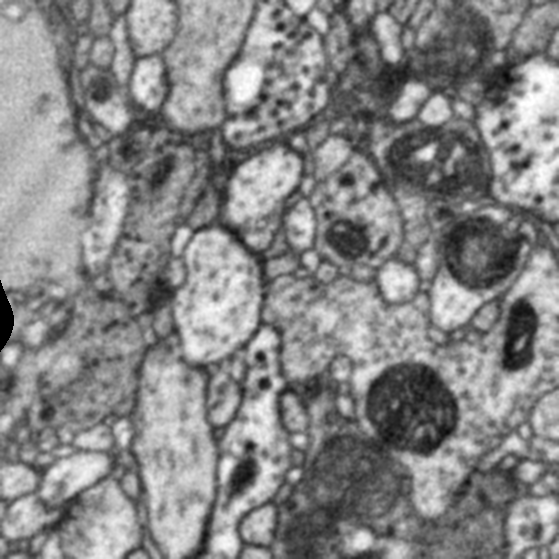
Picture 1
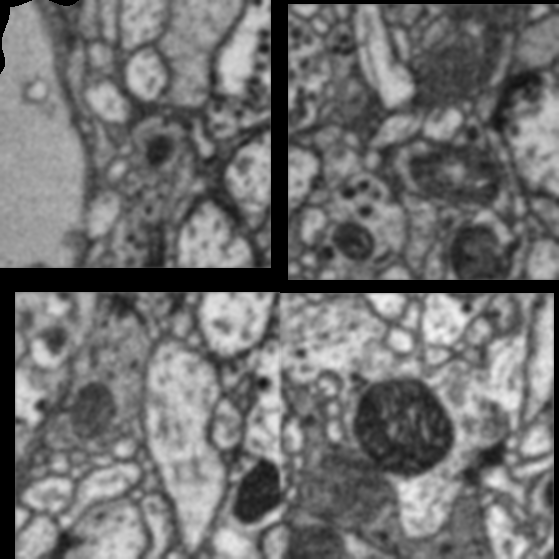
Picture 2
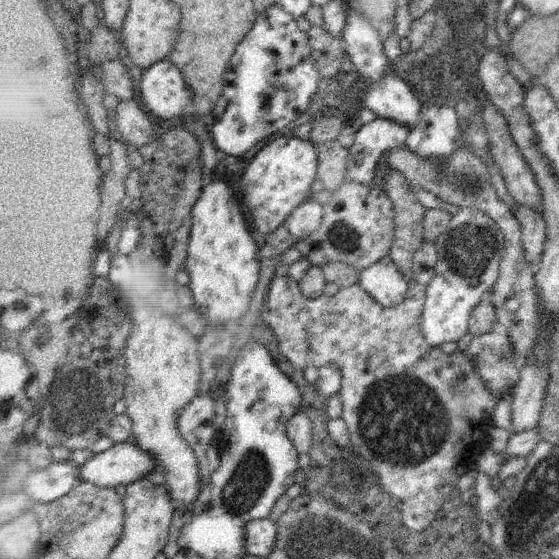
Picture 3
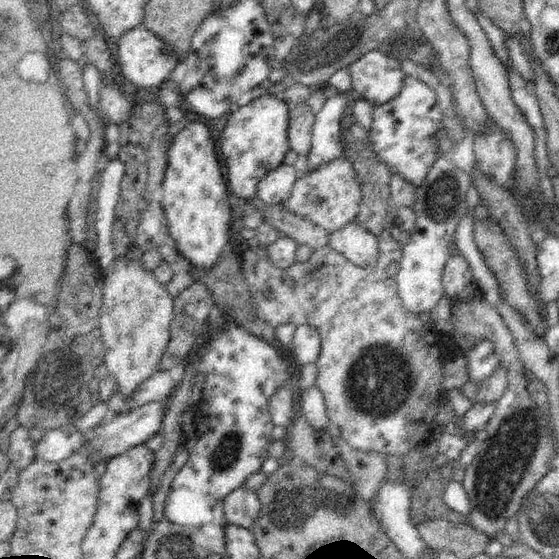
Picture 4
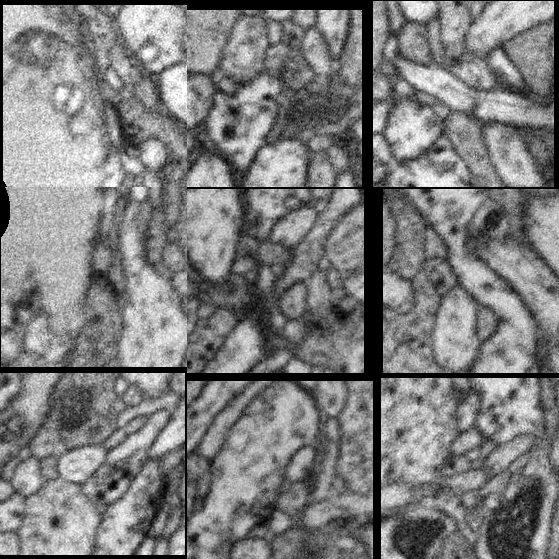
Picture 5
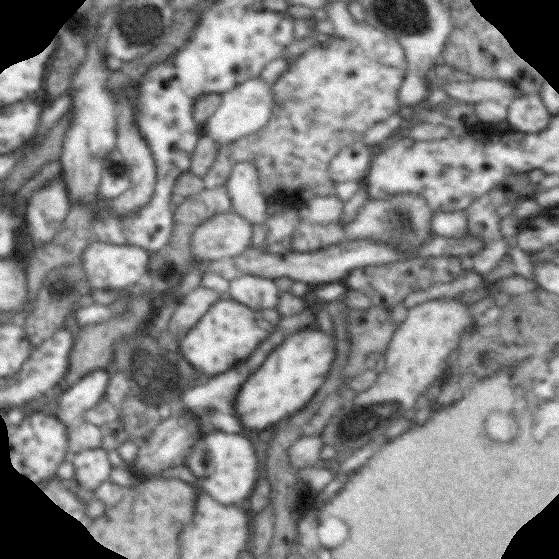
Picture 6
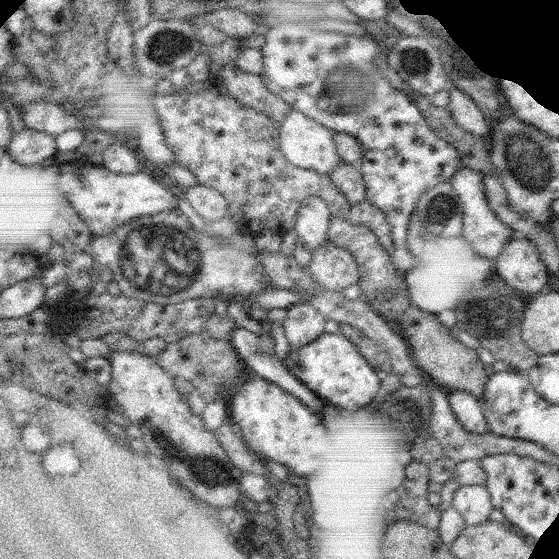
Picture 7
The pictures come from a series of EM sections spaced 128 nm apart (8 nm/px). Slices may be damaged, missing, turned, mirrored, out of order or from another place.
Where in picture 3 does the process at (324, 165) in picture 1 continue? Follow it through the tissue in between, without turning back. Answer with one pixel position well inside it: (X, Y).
(332, 158)

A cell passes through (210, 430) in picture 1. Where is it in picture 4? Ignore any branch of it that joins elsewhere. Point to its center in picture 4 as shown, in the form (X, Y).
(136, 312)

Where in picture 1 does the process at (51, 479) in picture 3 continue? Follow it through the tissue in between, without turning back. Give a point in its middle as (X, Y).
(11, 481)

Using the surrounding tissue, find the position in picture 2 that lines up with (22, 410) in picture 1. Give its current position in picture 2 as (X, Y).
(36, 422)

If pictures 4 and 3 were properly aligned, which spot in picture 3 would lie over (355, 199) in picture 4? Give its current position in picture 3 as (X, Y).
(381, 239)

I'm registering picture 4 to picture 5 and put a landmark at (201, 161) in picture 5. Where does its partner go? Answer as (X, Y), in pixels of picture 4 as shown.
(182, 118)

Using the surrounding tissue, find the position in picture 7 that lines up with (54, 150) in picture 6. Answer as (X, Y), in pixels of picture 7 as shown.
(503, 188)

